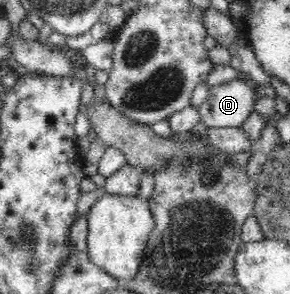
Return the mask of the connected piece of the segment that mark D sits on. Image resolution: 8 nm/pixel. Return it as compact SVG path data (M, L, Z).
M243 80L215 85L198 107L200 121L209 128L240 128L254 111L255 99L252 85Z

